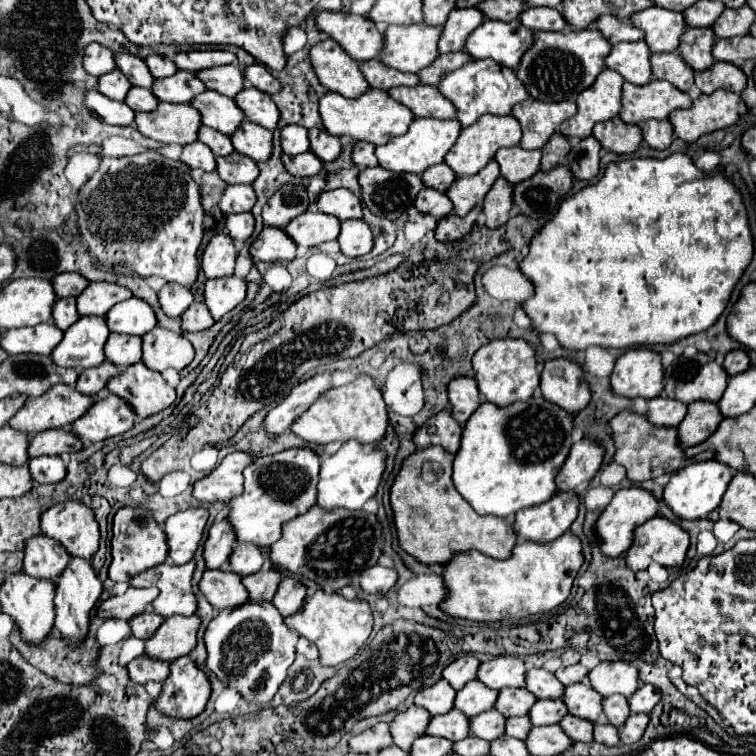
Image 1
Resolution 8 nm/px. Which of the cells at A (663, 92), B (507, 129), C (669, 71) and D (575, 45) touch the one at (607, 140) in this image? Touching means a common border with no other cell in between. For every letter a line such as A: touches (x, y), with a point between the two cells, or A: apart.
A: touches (627, 122)
B: apart
C: apart
D: apart

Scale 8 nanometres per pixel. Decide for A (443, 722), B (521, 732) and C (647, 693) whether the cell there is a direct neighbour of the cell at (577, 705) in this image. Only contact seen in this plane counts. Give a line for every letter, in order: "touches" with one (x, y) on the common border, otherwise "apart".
A: apart
B: apart
C: apart

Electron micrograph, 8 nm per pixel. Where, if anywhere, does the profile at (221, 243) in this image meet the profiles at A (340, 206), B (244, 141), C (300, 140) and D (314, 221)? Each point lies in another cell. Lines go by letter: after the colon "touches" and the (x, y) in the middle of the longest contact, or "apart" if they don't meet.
A: apart
B: apart
C: apart
D: apart

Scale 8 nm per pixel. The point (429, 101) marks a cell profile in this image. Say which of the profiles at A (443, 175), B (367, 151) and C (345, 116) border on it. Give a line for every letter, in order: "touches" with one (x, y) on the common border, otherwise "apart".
A: apart
B: apart
C: touches (401, 103)

